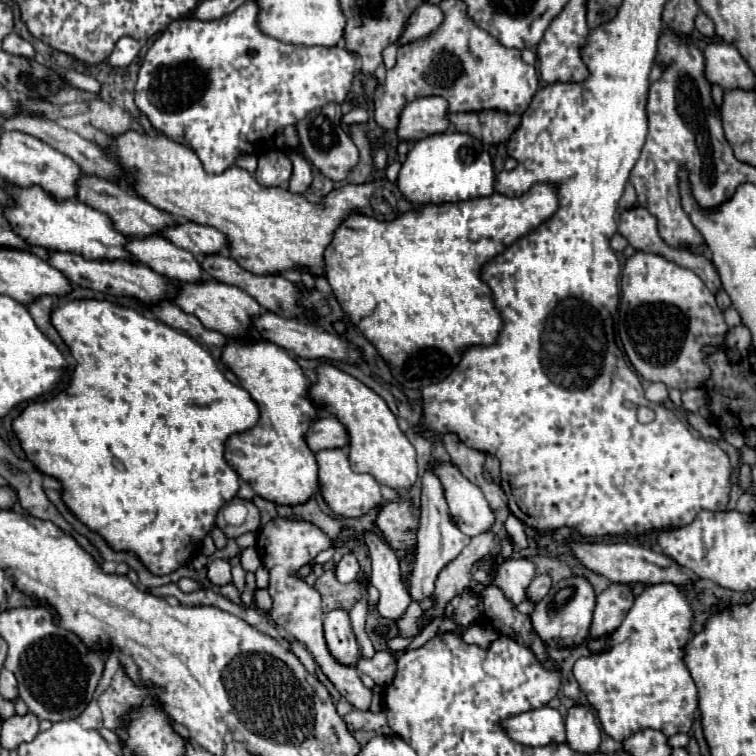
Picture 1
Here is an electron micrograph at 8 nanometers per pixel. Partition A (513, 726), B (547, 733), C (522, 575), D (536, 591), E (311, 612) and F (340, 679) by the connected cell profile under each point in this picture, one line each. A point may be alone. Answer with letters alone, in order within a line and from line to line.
A B
C
D
E F

